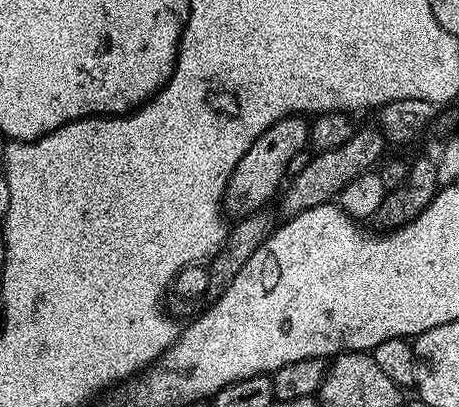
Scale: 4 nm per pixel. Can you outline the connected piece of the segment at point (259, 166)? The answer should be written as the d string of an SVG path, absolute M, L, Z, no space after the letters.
M289 115L286 119L275 121L273 127L268 127L262 135L249 146L249 151L243 153L243 157L239 161L239 165L235 165L235 169L231 173L231 181L225 190L224 210L233 217L244 217L252 215L258 207L266 206L270 201L269 198L276 196L282 190L283 184L286 182L287 161L291 161L291 157L295 157L295 153L306 150L309 143L310 124L306 122L302 116Z

